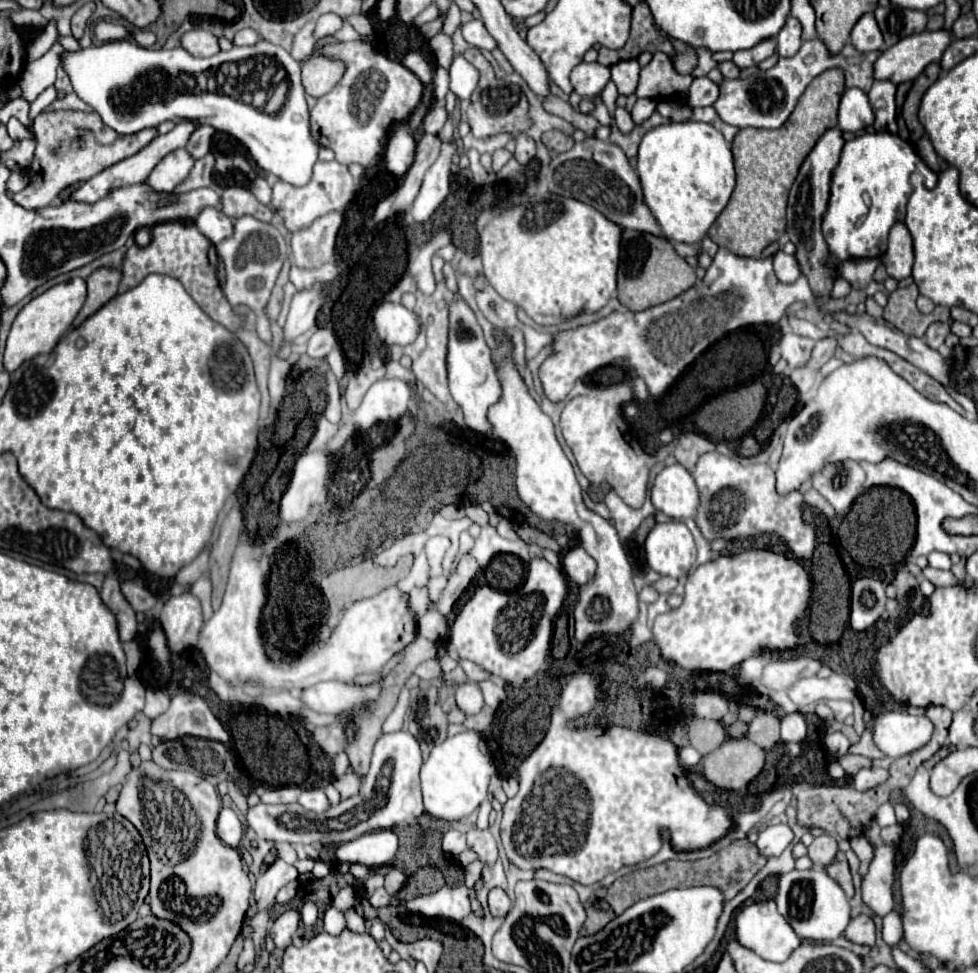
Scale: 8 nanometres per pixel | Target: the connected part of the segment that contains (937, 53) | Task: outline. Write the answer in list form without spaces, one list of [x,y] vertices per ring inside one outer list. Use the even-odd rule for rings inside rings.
[[[946,30],[920,32],[902,38],[896,46],[886,48],[874,62],[874,80],[890,80],[894,84],[910,82],[922,74],[922,70],[938,62],[942,52],[950,44]]]

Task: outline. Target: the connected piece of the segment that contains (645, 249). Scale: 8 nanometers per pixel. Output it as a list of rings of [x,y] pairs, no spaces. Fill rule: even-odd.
[[[622,230],[620,240],[620,268],[618,268],[618,300],[632,312],[646,310],[650,306],[668,302],[696,282],[694,268],[686,264],[684,258],[676,254],[672,244],[666,238],[658,238],[652,234]]]

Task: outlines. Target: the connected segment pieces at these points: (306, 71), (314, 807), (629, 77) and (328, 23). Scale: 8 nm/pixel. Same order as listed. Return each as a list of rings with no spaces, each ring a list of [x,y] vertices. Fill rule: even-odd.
[[[312,56],[302,66],[302,86],[308,96],[320,98],[332,90],[344,74],[344,64],[324,56]]]
[[[314,788],[314,790],[304,790],[298,798],[298,804],[304,806],[304,810],[324,812],[328,808],[328,798],[320,788]]]
[[[624,60],[612,66],[612,80],[620,96],[630,96],[634,92],[634,88],[638,86],[638,76],[640,64],[636,60]]]
[[[320,16],[320,20],[318,20],[318,24],[316,24],[316,28],[314,28],[314,38],[316,40],[320,40],[320,38],[324,38],[324,36],[332,36],[338,28],[342,26],[342,20],[340,18],[336,18],[336,16]]]

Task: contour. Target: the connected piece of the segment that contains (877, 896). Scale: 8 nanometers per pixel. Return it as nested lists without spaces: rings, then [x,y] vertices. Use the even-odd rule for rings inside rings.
[[[878,846],[874,860],[868,866],[866,878],[862,882],[862,900],[872,908],[876,916],[886,916],[892,902],[892,882],[894,882],[894,852],[890,846]]]

